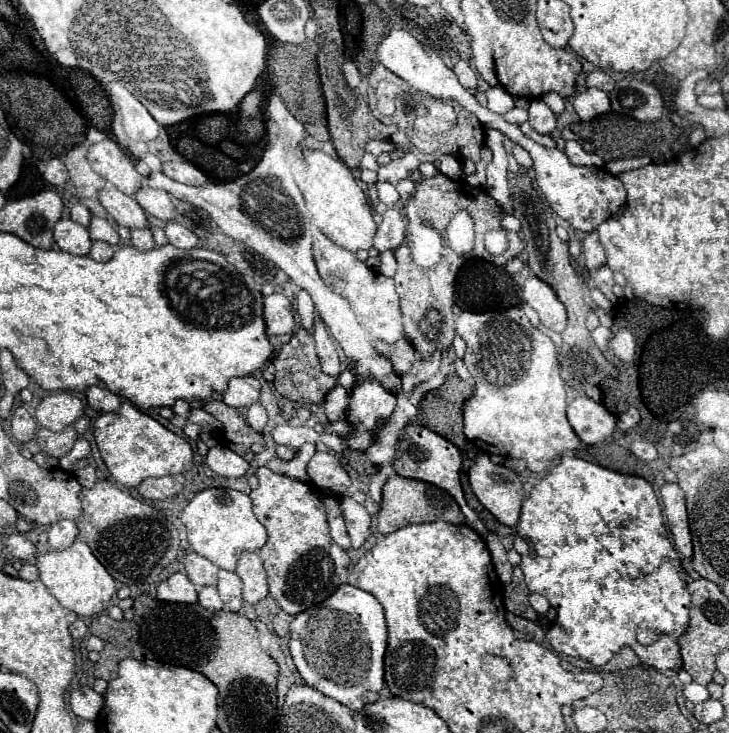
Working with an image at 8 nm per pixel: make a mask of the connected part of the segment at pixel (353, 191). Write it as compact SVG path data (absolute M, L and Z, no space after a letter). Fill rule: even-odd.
M303 147L303 157L309 177L299 177L297 187L303 193L303 199L315 219L315 225L321 229L321 233L325 233L331 241L335 241L347 251L369 249L373 245L377 225L373 221L371 207L367 205L367 199L355 177L351 175L349 167L331 155L309 147Z

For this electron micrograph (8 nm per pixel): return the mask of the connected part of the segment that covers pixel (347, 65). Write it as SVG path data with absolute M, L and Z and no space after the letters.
M345 61L345 63L343 63L343 71L345 71L345 77L347 77L347 83L349 83L351 87L357 87L359 81L361 81L361 73L359 73L357 65L355 65L353 61Z

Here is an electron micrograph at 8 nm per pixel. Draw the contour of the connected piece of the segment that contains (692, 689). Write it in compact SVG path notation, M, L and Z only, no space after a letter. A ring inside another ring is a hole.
M695 681L689 683L689 685L685 685L683 695L685 695L689 701L693 701L693 703L701 703L701 701L709 699L707 687L705 687L705 685L699 685L699 683L695 683Z

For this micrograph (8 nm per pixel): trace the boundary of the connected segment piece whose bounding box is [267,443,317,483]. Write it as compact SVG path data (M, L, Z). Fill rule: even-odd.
M305 443L305 445L297 451L297 455L295 455L293 459L281 461L279 457L275 457L273 461L267 463L267 467L273 469L275 473L285 473L285 475L289 475L289 477L293 477L293 479L301 479L301 481L307 483L307 481L309 481L309 477L307 477L307 463L309 463L309 459L313 457L315 451L317 451L317 449L315 449L313 443Z

